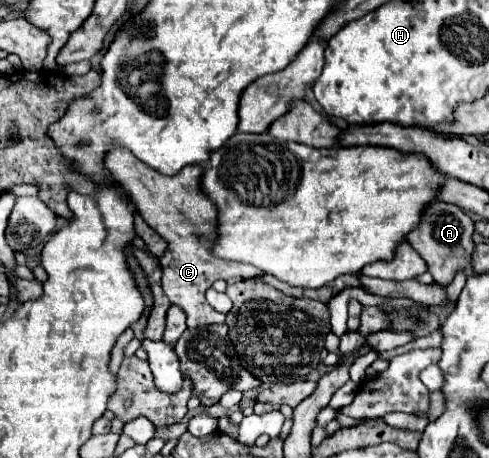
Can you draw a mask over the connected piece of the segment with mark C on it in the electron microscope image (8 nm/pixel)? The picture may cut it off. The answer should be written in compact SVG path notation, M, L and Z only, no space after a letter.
M111 150L107 154L105 166L111 170L113 178L125 186L129 192L133 204L141 212L143 220L159 232L167 240L167 250L159 258L163 268L163 290L167 292L169 300L177 304L187 314L187 326L207 326L215 322L225 322L225 314L215 312L209 302L205 300L207 288L219 278L261 278L265 276L259 268L251 264L241 262L229 262L223 258L213 256L211 248L215 244L217 234L217 206L213 200L209 200L201 190L201 176L203 166L189 166L183 168L177 176L163 176L151 168L147 168L143 162L135 160L131 152Z

